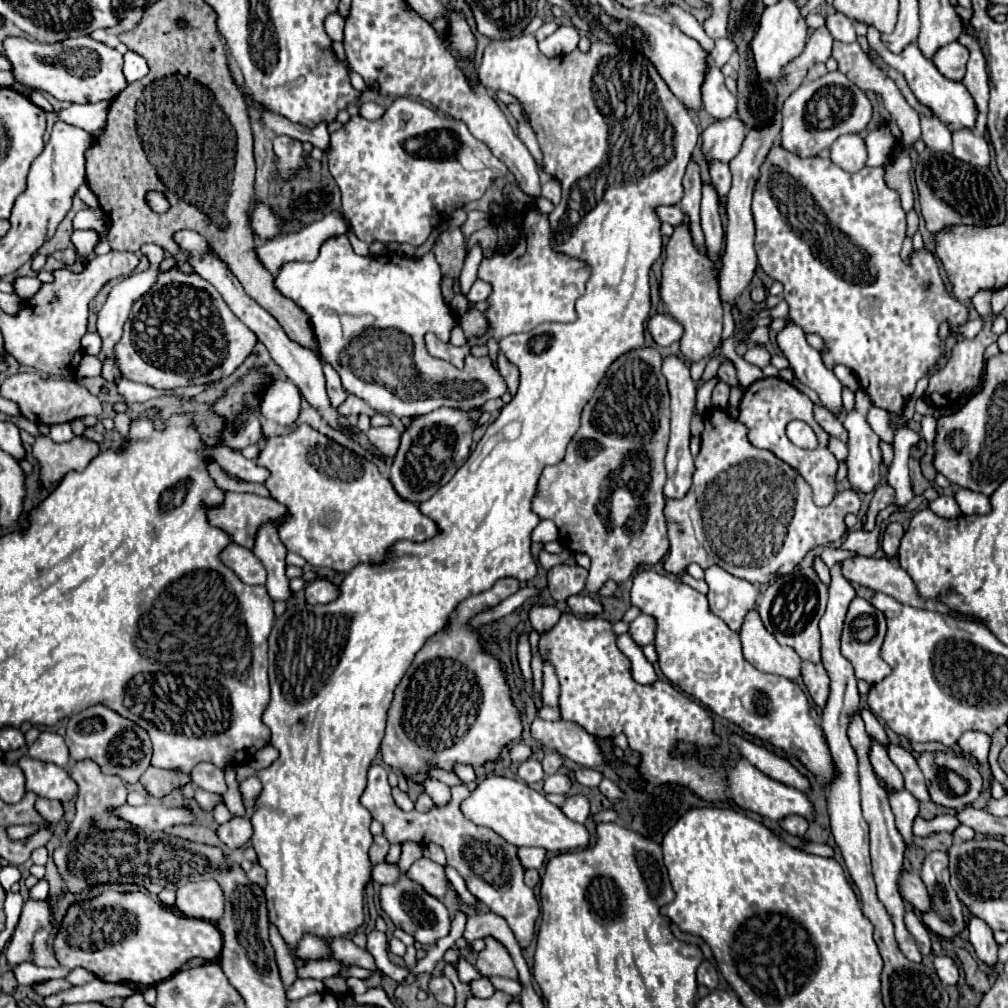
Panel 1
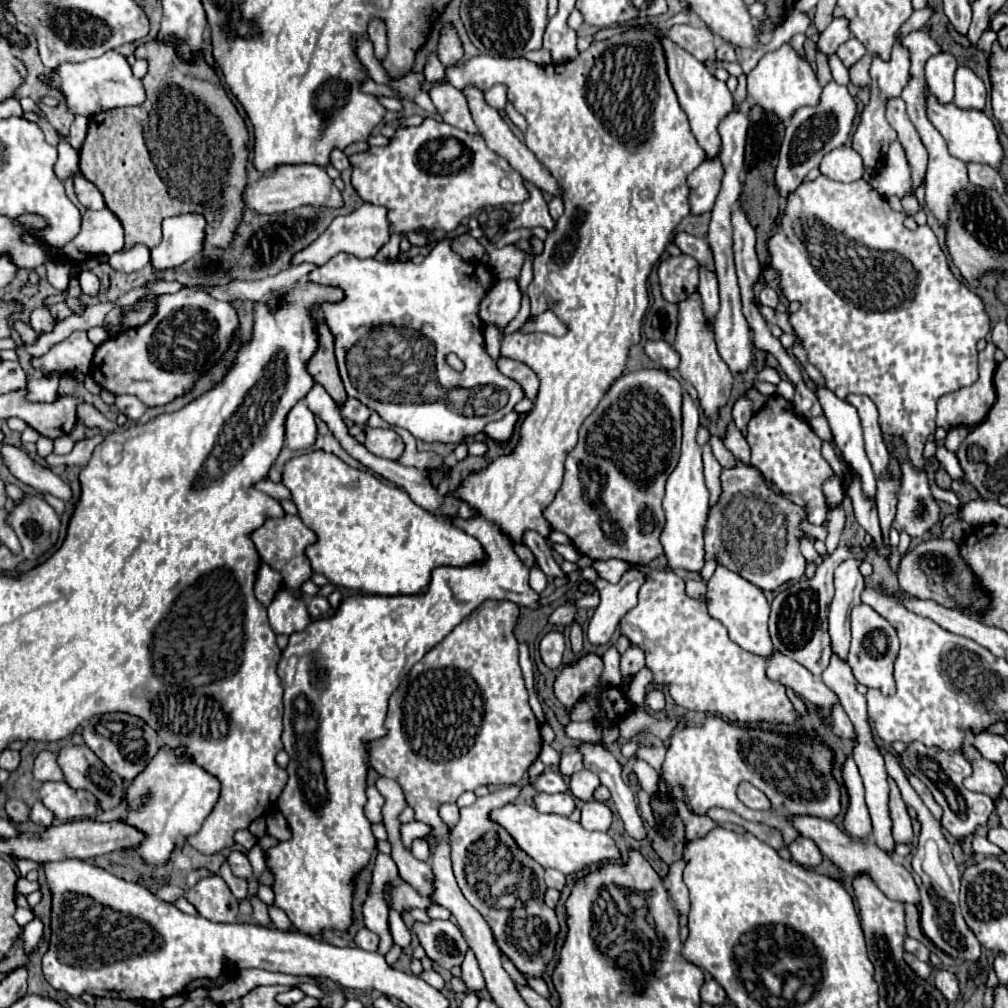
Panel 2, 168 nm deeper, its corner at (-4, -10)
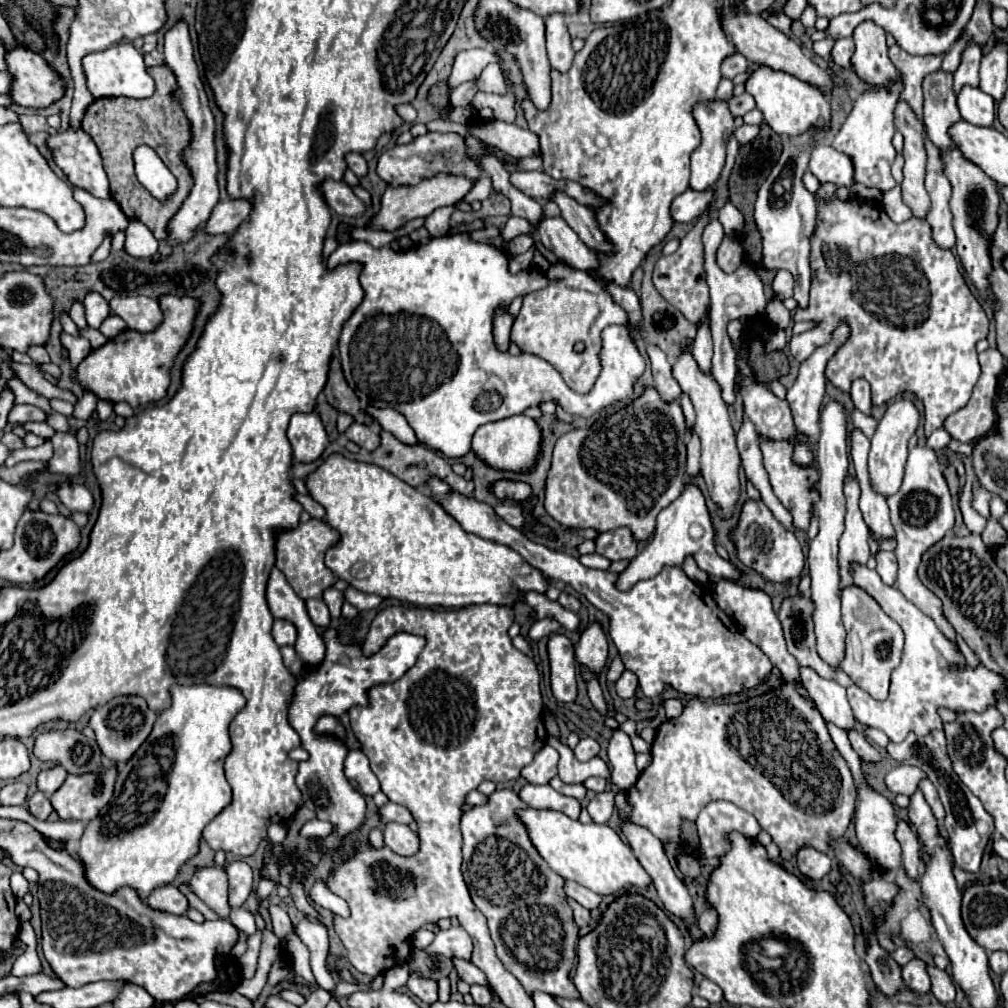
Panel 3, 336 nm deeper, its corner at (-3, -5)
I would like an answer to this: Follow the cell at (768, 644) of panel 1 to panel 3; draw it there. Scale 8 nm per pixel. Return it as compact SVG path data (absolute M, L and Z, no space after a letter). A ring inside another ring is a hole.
M801 666L799 674L801 674L803 686L807 688L809 696L813 698L823 718L835 722L843 730L851 730L855 726L855 718L851 714L851 708L845 696L845 688L839 686L835 680L821 678L815 670L807 666Z

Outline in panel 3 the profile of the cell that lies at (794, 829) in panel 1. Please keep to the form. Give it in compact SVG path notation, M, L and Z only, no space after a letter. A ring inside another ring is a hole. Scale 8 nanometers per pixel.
M801 846L797 850L797 866L805 876L819 880L831 870L831 858L813 846Z

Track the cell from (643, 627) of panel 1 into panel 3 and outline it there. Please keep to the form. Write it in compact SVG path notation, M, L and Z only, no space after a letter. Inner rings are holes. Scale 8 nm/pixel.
M625 670L625 672L621 674L621 678L615 682L617 694L619 694L621 698L633 698L637 686L639 686L639 680L637 680L635 672L631 672L631 670Z

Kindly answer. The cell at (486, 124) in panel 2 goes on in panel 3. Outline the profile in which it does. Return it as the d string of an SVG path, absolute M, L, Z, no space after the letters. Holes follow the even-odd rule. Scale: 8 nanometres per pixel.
M563 190L553 192L551 200L557 202L557 206L561 208L563 220L579 234L579 238L589 248L595 248L595 250L601 250L601 252L609 252L611 250L611 246L607 244L607 240L603 238L603 232L599 230L599 226L595 222L593 212L587 206L579 204L575 198L565 194Z

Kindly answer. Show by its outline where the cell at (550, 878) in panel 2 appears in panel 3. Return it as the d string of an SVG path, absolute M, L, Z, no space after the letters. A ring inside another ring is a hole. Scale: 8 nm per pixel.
M565 880L565 886L563 886L563 888L565 888L565 894L567 894L569 898L577 900L577 902L579 902L581 906L585 906L587 910L599 906L601 896L597 896L597 894L591 892L591 890L587 890L585 886L581 886L581 884L573 882L573 880Z

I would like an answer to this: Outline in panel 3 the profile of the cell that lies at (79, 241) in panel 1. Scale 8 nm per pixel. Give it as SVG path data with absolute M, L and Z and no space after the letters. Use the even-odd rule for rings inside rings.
M87 292L85 294L85 310L87 310L87 324L91 328L99 328L101 322L109 316L109 304L99 292Z

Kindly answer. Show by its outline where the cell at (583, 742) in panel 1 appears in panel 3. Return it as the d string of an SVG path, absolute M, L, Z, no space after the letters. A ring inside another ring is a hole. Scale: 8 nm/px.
M613 782L609 784L609 788L611 788L613 794L615 794L615 806L617 806L617 812L619 812L619 818L621 818L621 830L623 830L623 836L627 838L627 844L631 846L635 858L641 862L641 866L645 868L645 872L651 876L651 880L653 880L653 884L655 884L655 888L657 888L657 892L659 892L659 898L663 900L665 910L671 912L671 914L675 914L675 916L679 916L679 918L689 920L689 922L691 922L691 934L693 934L693 938L701 938L703 934L695 928L693 900L691 900L687 888L683 886L683 882L677 878L675 870L671 868L669 860L667 860L667 856L665 856L665 852L663 852L663 844L661 844L661 840L659 840L657 836L653 836L645 826L639 826L639 824L635 824L633 820L629 820L629 818L631 818L631 804L629 804L627 790L619 788L619 786L613 784Z

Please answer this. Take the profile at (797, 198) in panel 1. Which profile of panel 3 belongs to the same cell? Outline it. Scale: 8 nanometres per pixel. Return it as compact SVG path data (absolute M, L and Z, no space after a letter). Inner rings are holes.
M823 182L815 192L817 220L809 238L811 252L811 296L807 308L797 308L795 322L813 322L815 326L797 338L791 338L791 354L803 362L815 348L831 342L833 332L841 326L849 326L847 340L827 360L825 376L841 392L849 392L853 380L865 378L871 384L873 404L883 406L903 392L915 394L925 408L925 436L931 436L943 426L943 420L967 404L971 390L979 378L979 362L975 344L987 338L989 318L965 284L955 256L951 250L941 248L933 240L931 224L925 218L909 218L903 224L895 224L881 202L869 202L859 198L841 200L835 196L837 186ZM841 274L851 274L851 288L841 296Z

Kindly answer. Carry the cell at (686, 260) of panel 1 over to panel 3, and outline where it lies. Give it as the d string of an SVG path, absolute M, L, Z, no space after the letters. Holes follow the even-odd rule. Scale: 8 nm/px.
M689 350L681 352L681 356L675 360L673 376L679 382L681 390L691 396L691 402L697 412L695 432L701 438L701 474L709 486L709 494L711 494L713 502L721 508L721 514L731 516L731 512L735 508L735 500L739 496L739 478L737 478L739 452L735 446L735 432L729 422L727 404L721 396L721 386L711 374L703 374L703 370L699 368L699 364L695 362L695 358Z

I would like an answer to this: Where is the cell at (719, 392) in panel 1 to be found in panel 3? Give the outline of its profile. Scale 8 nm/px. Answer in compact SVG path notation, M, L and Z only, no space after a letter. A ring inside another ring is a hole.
M691 428L690 438L686 444L687 446L687 458L686 458L686 474L691 479L695 479L700 473L700 440Z

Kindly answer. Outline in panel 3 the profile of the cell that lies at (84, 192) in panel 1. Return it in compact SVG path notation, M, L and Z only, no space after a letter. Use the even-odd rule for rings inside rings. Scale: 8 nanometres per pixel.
M69 128L49 136L47 144L53 150L57 166L75 188L83 188L95 198L109 196L107 174L103 170L99 150L89 134L81 128Z

